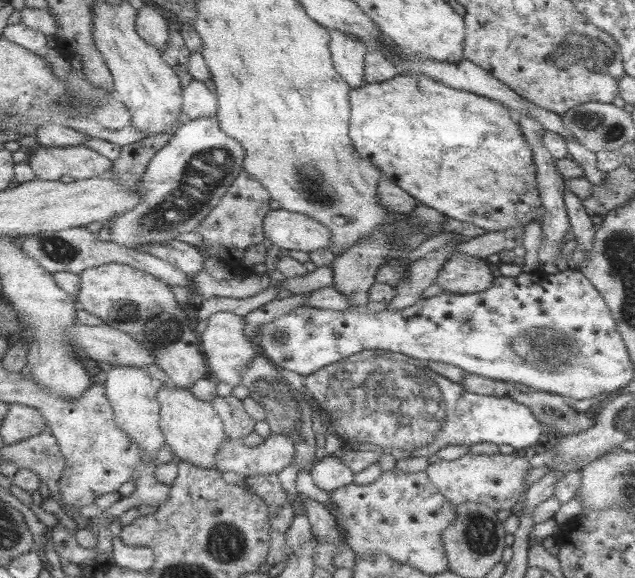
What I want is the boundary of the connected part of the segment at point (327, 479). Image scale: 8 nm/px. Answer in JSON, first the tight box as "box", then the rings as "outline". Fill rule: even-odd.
{"box":[311,454,355,492],"outline":[[[331,454],[317,463],[311,471],[314,474],[315,482],[329,492],[353,483],[353,476],[355,476],[355,473],[345,466],[338,456]]]}

